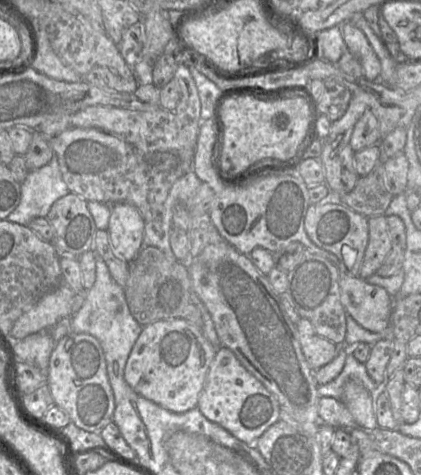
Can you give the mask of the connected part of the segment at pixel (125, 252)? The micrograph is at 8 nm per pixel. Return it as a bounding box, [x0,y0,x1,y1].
[106,202,144,262]

